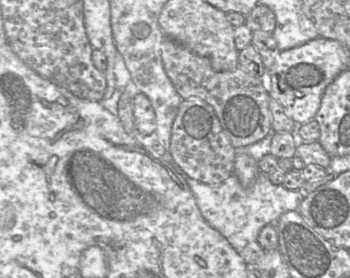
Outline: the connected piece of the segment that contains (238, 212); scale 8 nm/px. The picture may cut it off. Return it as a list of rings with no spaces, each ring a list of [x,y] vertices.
[[[262,173],[250,188],[242,187],[234,174],[218,185],[204,184],[189,177],[186,181],[206,222],[238,252],[255,242],[264,226],[275,224],[284,213],[297,210],[302,199],[298,191],[272,184]]]

